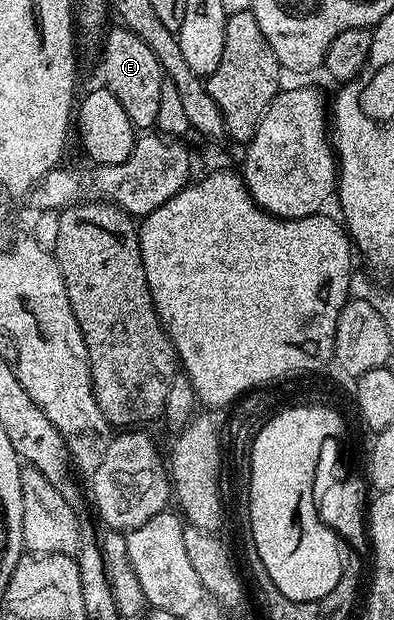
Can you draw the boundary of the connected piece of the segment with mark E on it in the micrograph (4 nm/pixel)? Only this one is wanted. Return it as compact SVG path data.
M116 26L105 36L105 49L101 52L101 72L105 75L104 87L123 106L127 118L131 118L134 129L149 130L156 125L159 116L159 90L163 90L166 75L161 71L159 58L131 29Z

